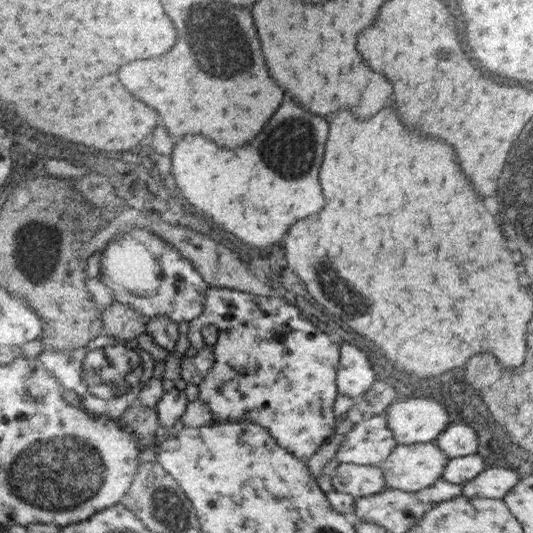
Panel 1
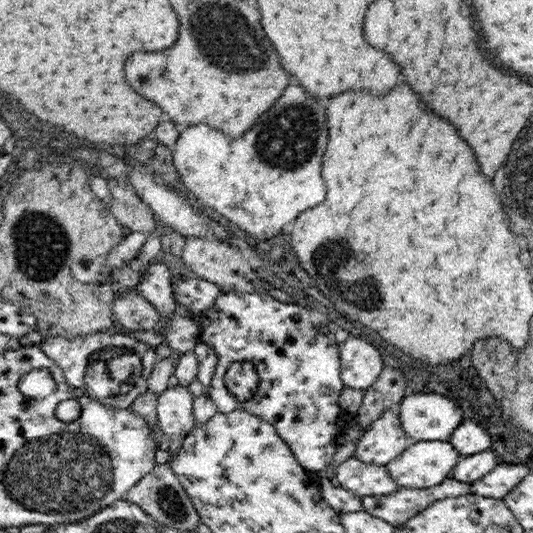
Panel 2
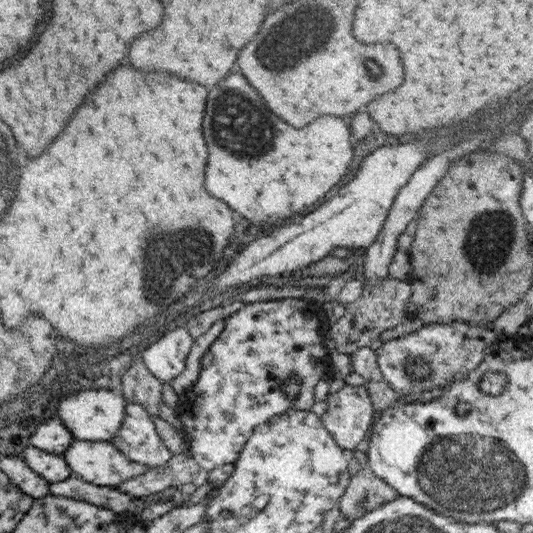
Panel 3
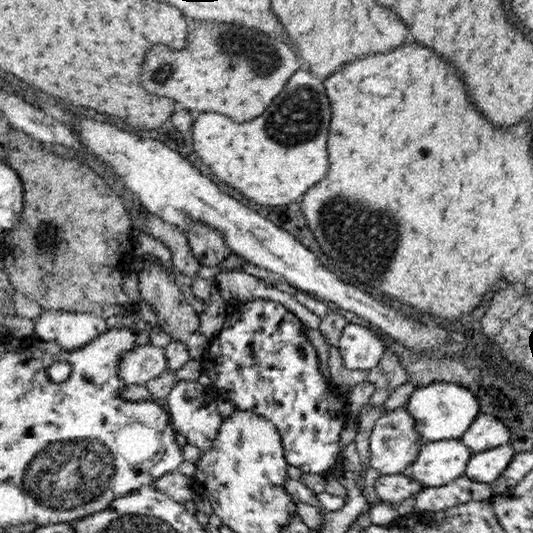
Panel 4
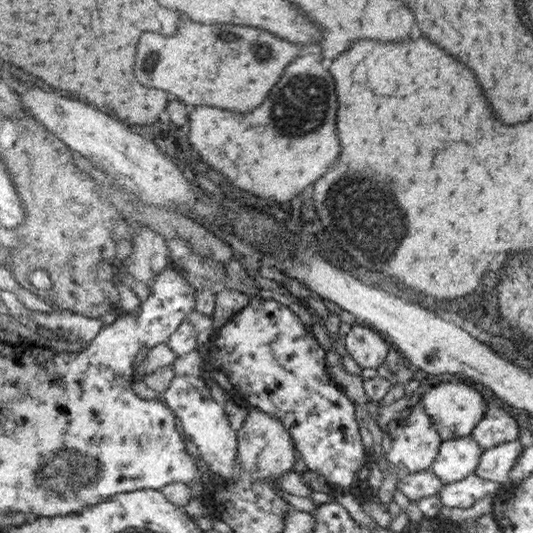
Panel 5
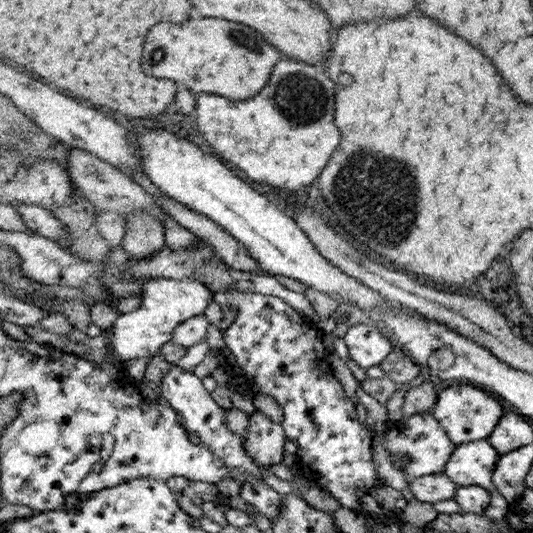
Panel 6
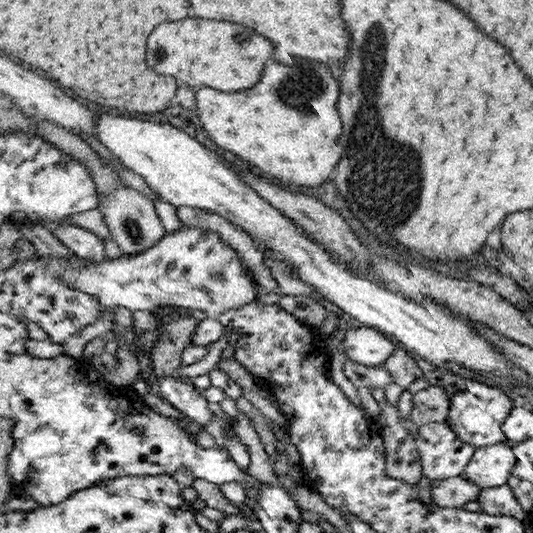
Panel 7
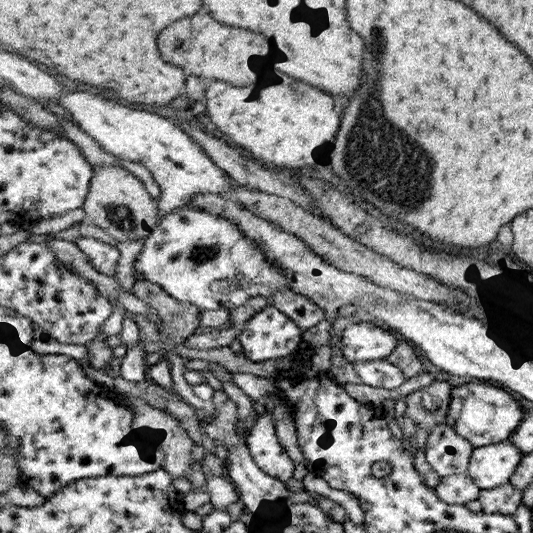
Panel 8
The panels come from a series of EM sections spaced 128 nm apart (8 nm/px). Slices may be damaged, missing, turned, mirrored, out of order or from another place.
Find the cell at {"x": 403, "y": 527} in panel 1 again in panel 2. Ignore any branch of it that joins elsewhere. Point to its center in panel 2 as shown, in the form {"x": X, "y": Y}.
{"x": 404, "y": 504}

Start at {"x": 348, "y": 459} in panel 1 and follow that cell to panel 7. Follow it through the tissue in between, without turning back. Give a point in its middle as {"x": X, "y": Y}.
{"x": 445, "y": 455}

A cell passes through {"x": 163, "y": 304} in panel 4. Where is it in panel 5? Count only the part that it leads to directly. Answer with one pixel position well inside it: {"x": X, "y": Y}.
{"x": 152, "y": 257}

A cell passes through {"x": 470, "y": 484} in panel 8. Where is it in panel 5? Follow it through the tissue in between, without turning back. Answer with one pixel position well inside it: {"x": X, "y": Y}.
{"x": 417, "y": 485}

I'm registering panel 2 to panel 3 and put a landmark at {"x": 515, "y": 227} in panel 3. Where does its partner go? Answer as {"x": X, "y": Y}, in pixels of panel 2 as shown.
{"x": 17, "y": 227}

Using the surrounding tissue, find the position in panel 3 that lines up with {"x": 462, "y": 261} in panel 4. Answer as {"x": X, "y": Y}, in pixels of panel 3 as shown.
{"x": 70, "y": 260}

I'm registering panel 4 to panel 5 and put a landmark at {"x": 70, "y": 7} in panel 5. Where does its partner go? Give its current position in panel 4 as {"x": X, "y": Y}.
{"x": 71, "y": 7}

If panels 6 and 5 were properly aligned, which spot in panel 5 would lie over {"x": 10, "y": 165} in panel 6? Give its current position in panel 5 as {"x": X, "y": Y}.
{"x": 6, "y": 160}

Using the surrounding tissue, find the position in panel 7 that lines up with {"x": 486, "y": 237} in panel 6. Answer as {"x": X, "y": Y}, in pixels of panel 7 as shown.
{"x": 477, "y": 231}

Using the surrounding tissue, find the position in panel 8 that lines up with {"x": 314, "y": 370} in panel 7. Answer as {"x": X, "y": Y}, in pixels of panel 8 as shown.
{"x": 315, "y": 365}

